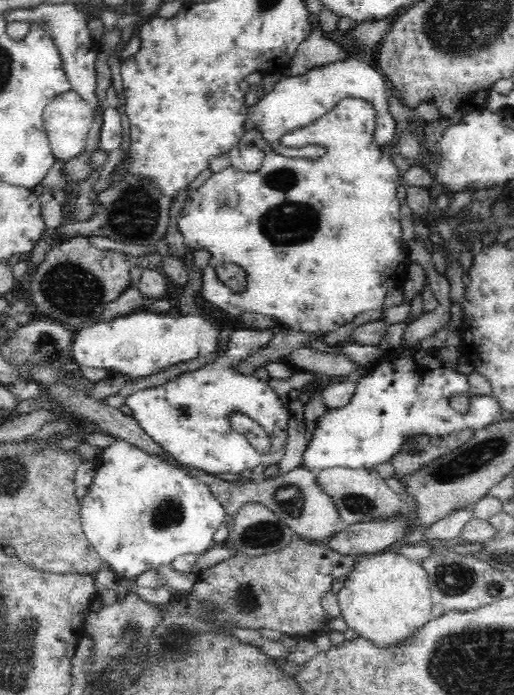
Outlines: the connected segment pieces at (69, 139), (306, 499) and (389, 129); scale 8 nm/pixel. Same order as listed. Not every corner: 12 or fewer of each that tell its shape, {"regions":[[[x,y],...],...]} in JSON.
{"regions":[[[70,90],[43,113],[54,157],[82,155],[91,106]],[[177,463],[206,483],[232,518],[250,502],[276,513],[298,538],[340,531],[315,471],[230,482]],[[365,59],[282,77],[248,120],[274,153],[312,160],[322,145],[283,144],[341,100],[376,111],[374,142],[394,146],[393,93]]]}

